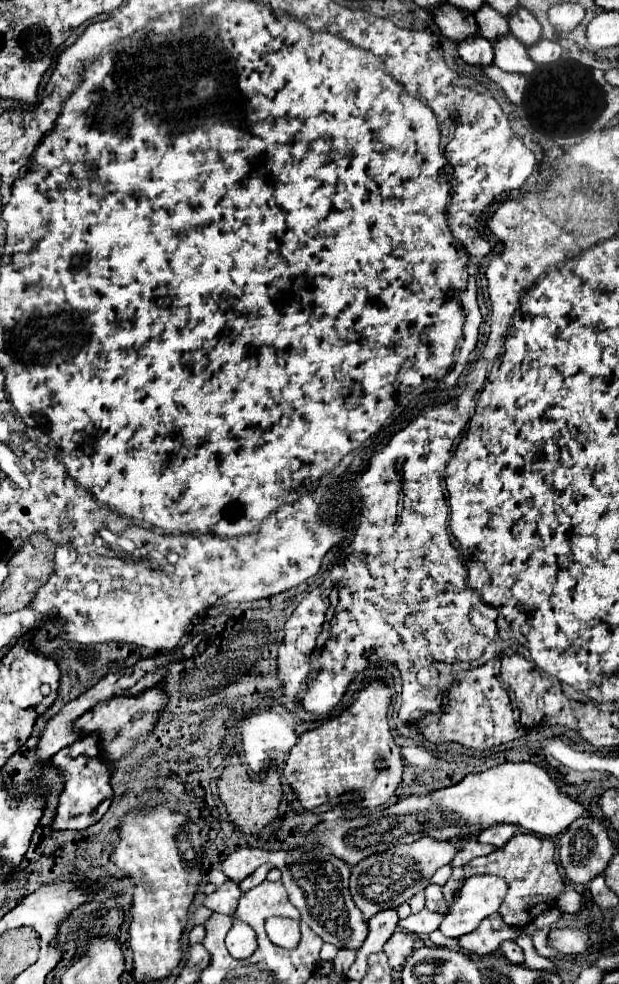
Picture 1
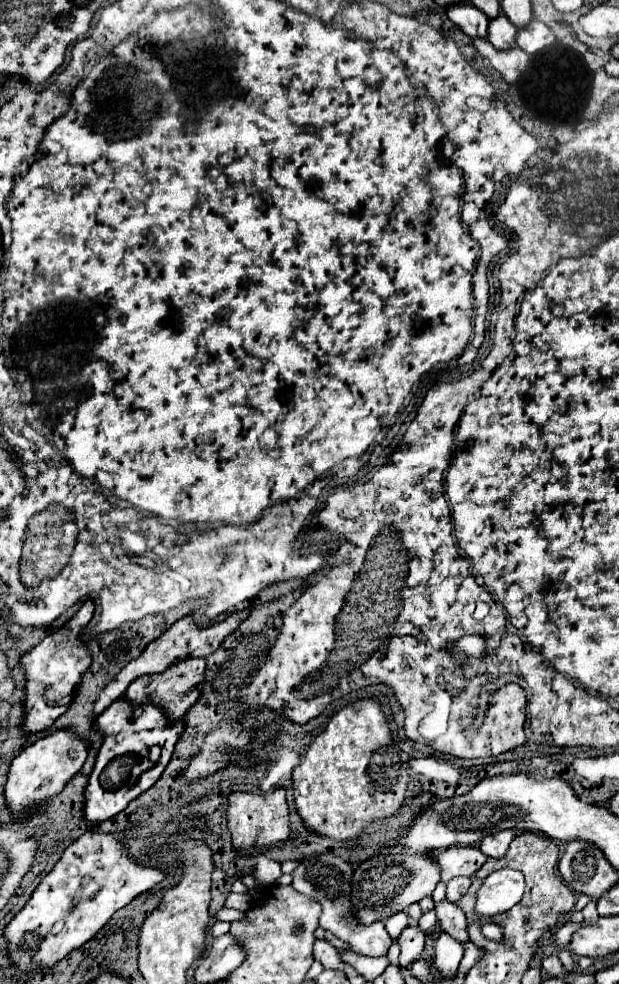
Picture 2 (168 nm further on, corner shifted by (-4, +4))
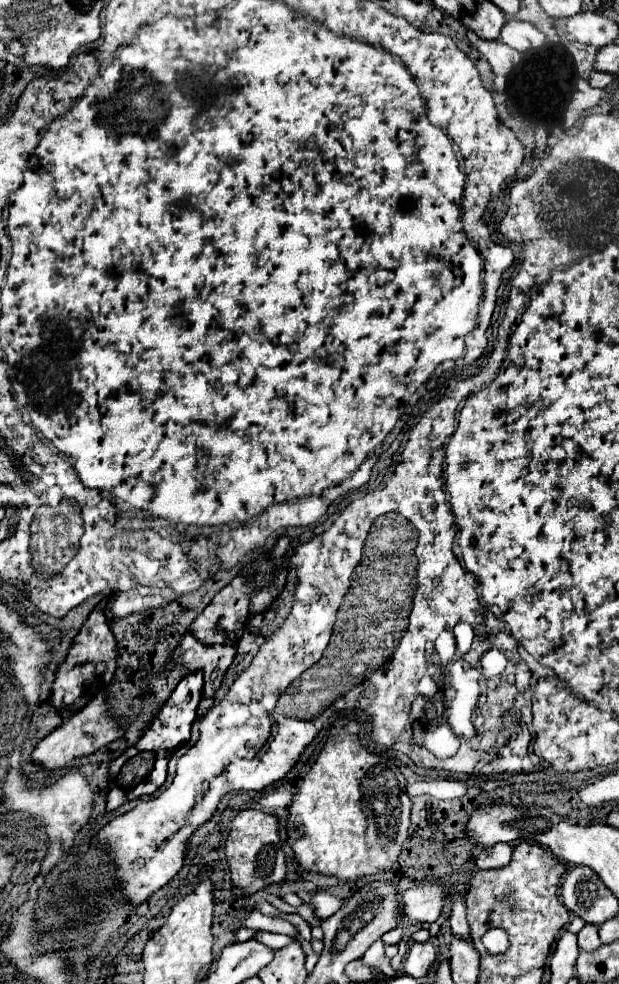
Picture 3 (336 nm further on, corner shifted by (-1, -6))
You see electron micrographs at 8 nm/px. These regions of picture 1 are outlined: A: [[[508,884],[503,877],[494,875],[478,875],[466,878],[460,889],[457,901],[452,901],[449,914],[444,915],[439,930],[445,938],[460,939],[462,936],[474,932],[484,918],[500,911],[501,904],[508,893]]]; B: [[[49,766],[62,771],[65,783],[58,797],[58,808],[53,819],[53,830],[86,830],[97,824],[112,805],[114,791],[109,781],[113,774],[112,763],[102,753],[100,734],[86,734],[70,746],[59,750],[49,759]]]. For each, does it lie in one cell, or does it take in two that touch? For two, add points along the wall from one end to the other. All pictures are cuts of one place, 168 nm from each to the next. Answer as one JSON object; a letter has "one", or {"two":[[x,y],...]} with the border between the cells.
{"A":"one","B":"one"}

